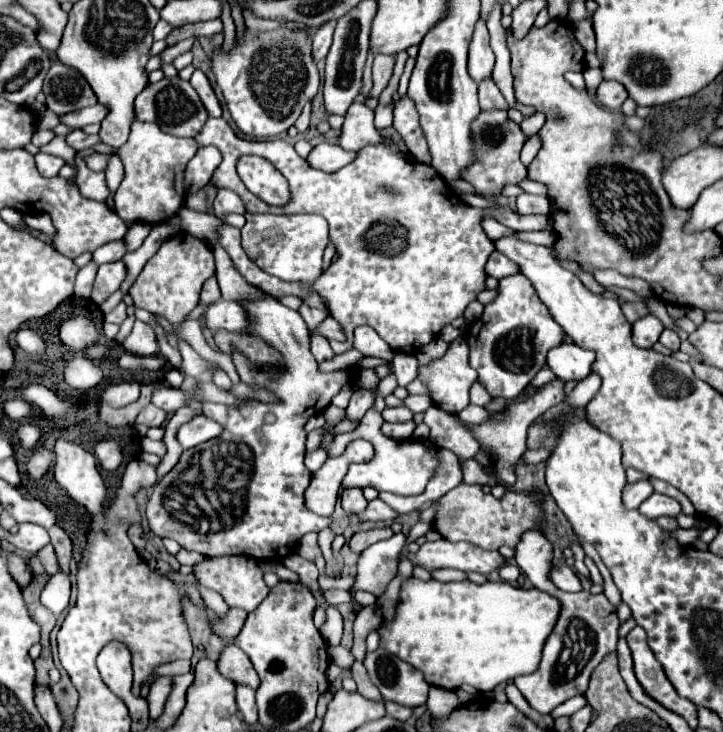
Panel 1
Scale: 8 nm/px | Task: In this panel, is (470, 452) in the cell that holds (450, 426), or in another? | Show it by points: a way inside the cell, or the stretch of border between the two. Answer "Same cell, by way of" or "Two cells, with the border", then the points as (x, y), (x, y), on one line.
Same cell, by way of (456, 441)

